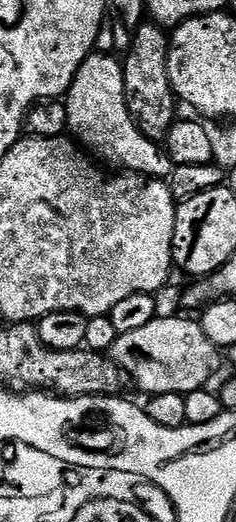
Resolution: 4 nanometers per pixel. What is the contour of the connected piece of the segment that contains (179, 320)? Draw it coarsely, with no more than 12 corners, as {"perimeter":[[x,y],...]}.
{"perimeter":[[158,315],[111,359],[146,397],[206,387],[219,350],[196,319]]}

